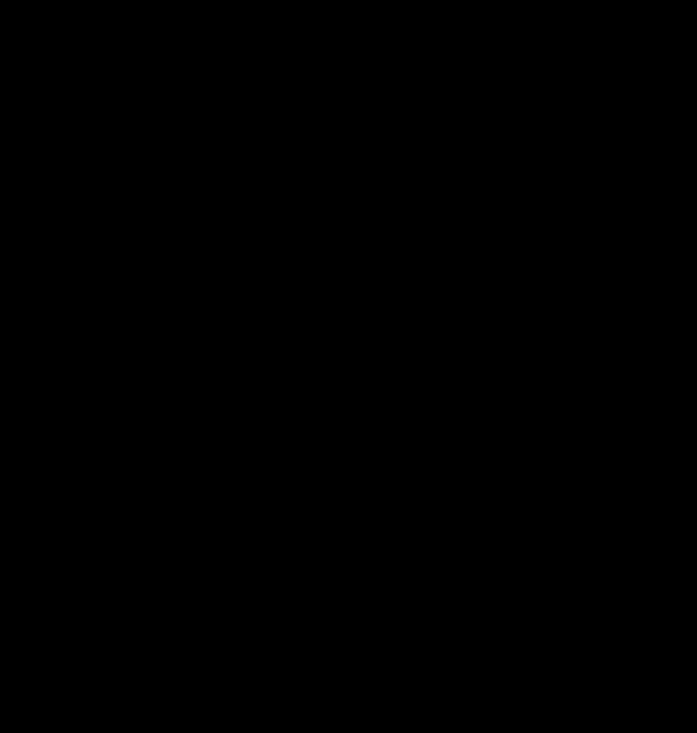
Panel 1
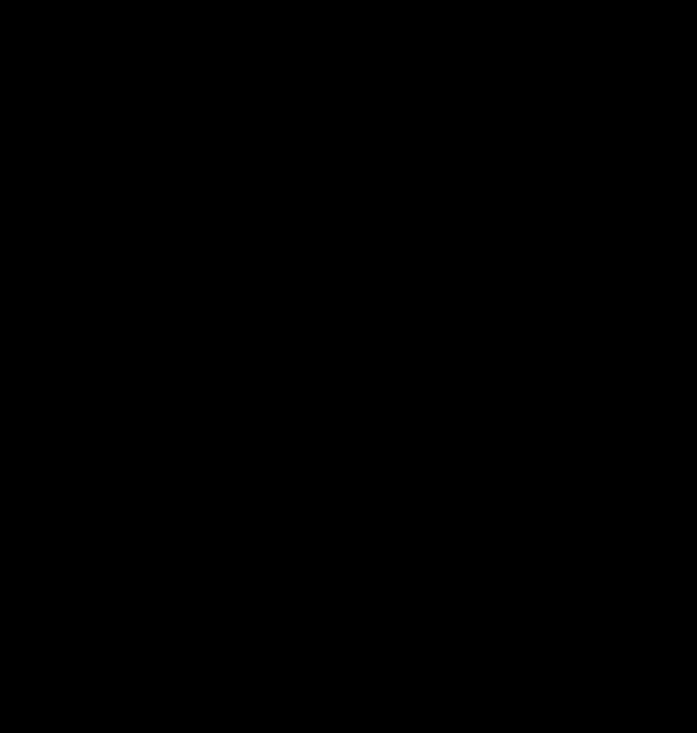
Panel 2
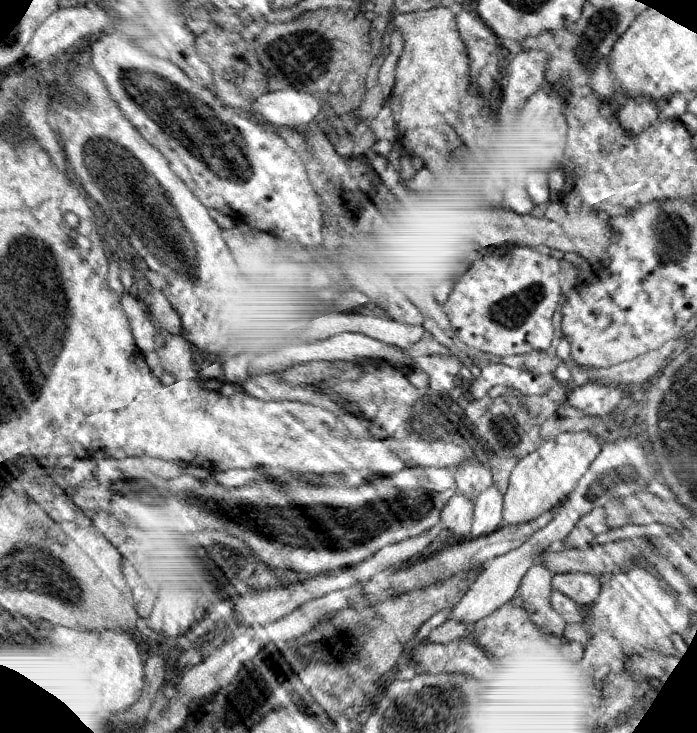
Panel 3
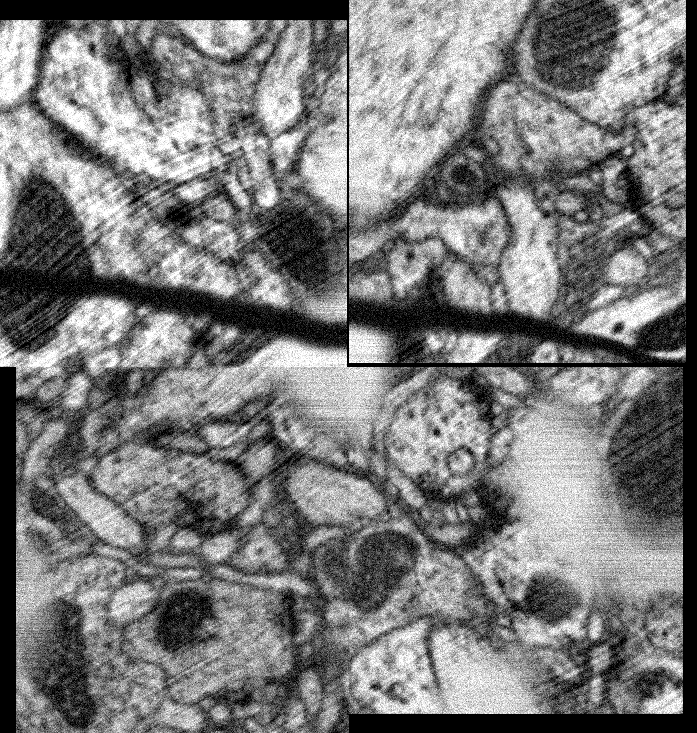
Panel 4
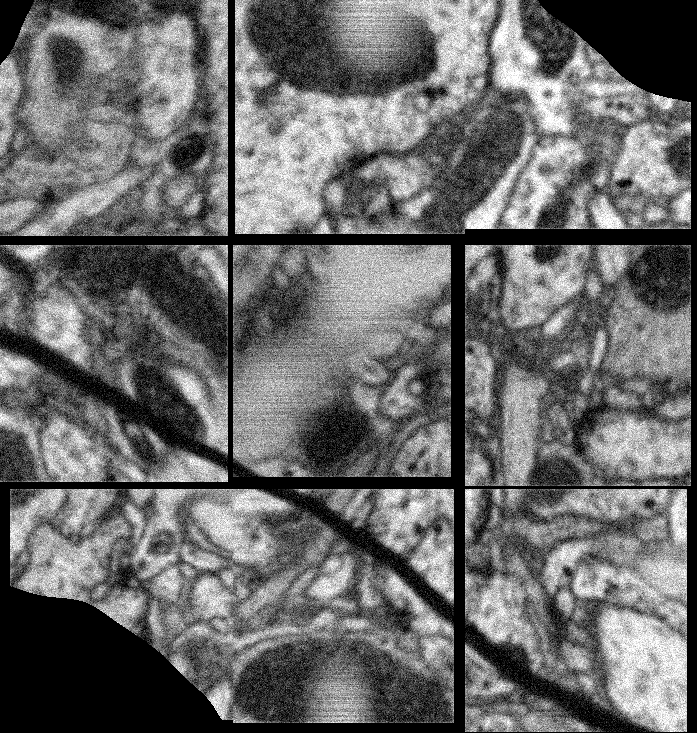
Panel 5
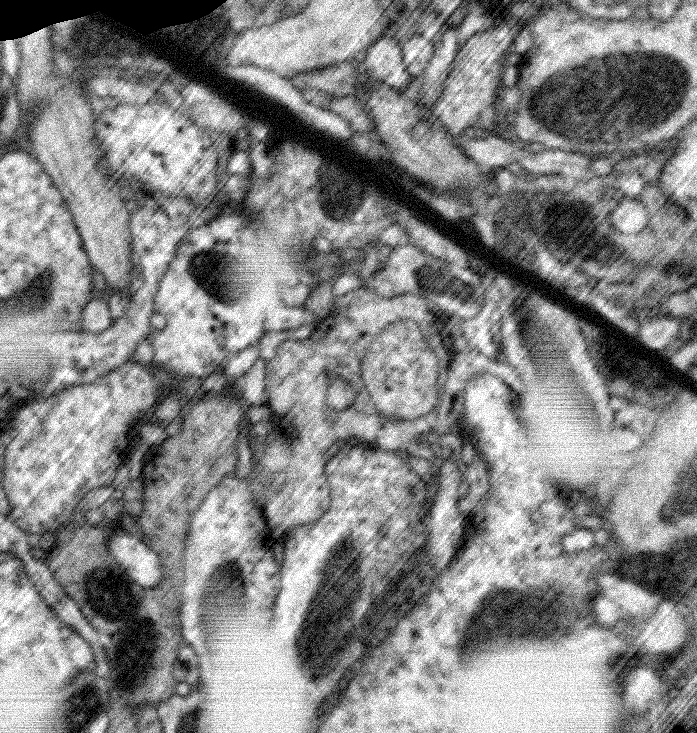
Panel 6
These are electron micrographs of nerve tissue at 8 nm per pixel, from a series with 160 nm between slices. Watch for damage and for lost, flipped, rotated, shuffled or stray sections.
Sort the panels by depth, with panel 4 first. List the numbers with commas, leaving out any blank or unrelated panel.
4, 5, 3, 6

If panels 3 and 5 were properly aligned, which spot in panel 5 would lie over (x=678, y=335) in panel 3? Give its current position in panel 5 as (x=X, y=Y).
(x=427, y=647)

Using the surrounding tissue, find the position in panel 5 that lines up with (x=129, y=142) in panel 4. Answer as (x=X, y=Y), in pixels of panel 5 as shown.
(x=166, y=96)

